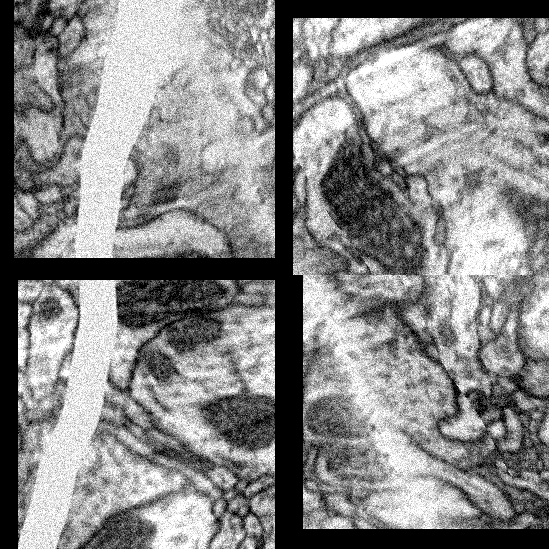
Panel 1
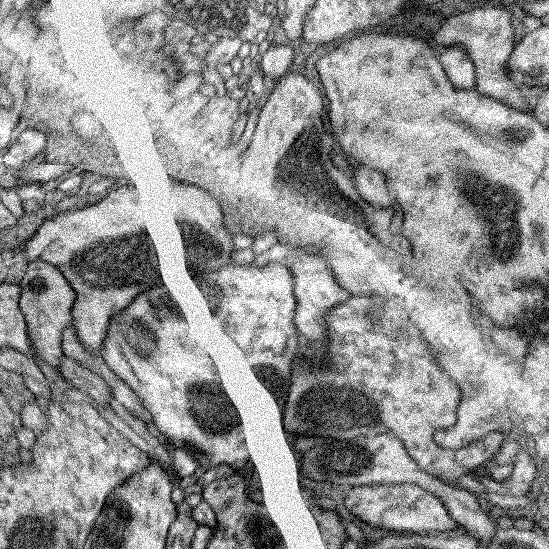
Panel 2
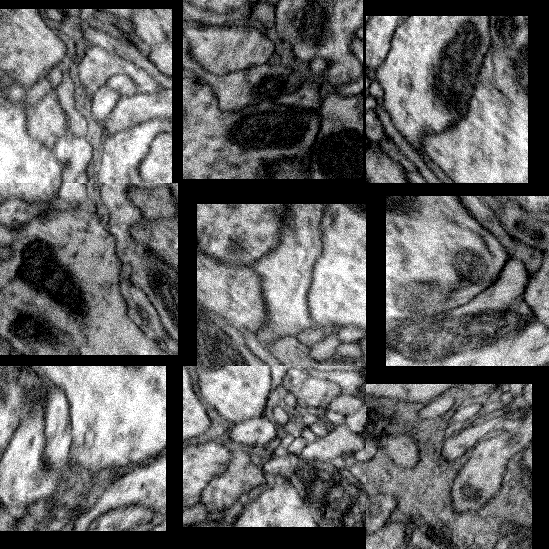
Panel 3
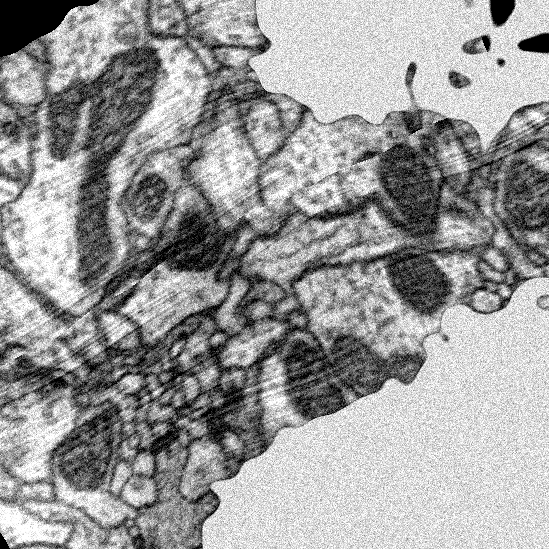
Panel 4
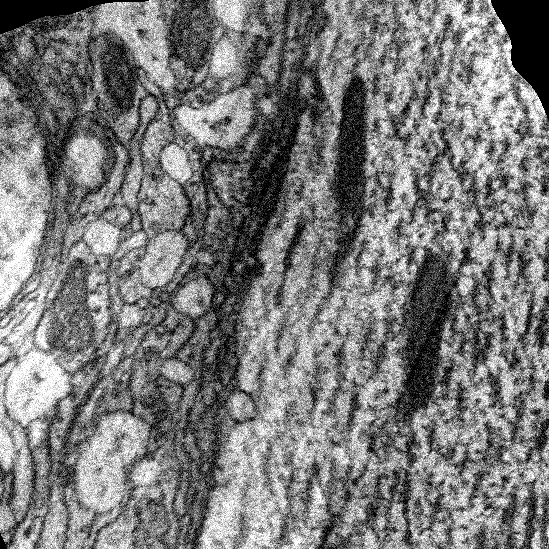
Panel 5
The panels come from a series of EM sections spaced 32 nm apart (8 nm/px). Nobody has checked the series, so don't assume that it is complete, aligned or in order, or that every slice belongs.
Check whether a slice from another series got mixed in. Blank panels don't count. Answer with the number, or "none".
5

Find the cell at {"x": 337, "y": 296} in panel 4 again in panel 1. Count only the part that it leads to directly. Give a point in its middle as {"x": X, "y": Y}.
{"x": 216, "y": 390}

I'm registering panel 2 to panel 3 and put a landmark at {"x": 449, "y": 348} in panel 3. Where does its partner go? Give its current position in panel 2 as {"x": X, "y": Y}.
{"x": 145, "y": 243}

